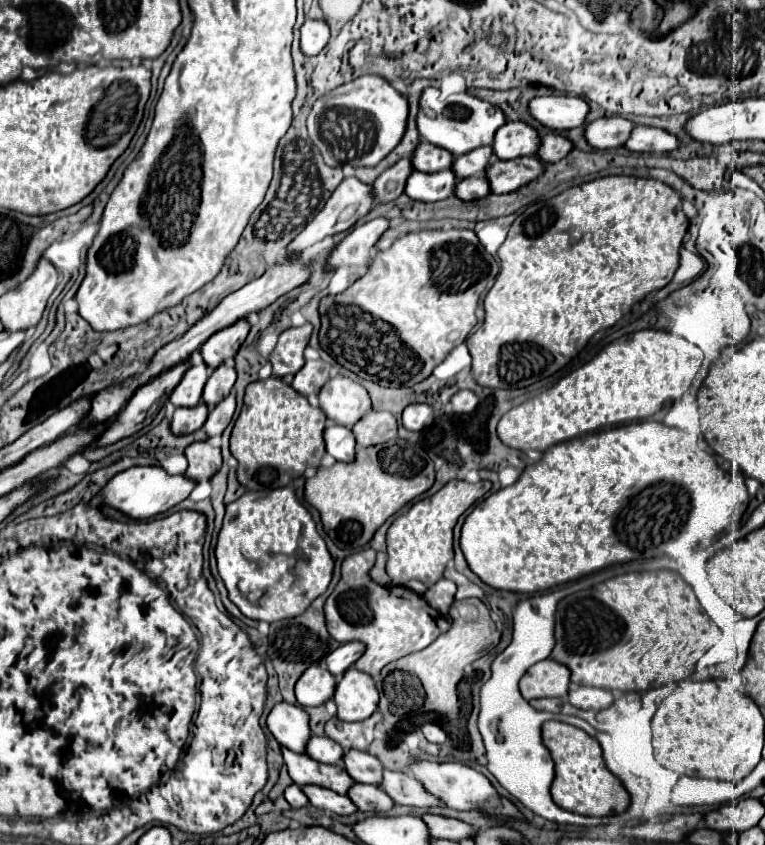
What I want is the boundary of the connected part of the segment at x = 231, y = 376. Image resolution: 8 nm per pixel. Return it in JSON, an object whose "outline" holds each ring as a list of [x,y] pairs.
{"outline":[[[233,363],[219,365],[211,373],[211,377],[207,379],[207,385],[205,385],[205,391],[203,391],[203,401],[209,407],[217,405],[223,397],[229,395],[233,385],[235,385],[235,365]]]}

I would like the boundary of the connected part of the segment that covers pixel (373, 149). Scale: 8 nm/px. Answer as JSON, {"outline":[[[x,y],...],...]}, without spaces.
{"outline":[[[361,75],[315,101],[311,113],[307,115],[307,131],[311,143],[321,151],[329,167],[345,163],[353,167],[371,167],[397,147],[405,133],[407,115],[407,99],[383,77]]]}

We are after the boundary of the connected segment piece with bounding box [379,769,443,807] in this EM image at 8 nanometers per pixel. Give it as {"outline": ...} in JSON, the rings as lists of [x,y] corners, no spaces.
{"outline":[[[383,769],[383,781],[379,785],[397,805],[413,805],[413,807],[433,807],[443,805],[437,797],[427,793],[419,781],[409,777],[407,773]]]}

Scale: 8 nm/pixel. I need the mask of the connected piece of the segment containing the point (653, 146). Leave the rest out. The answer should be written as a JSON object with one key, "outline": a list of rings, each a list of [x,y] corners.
{"outline":[[[641,125],[641,127],[633,127],[623,147],[635,153],[669,153],[679,147],[679,141],[677,137],[673,137],[663,129]]]}

